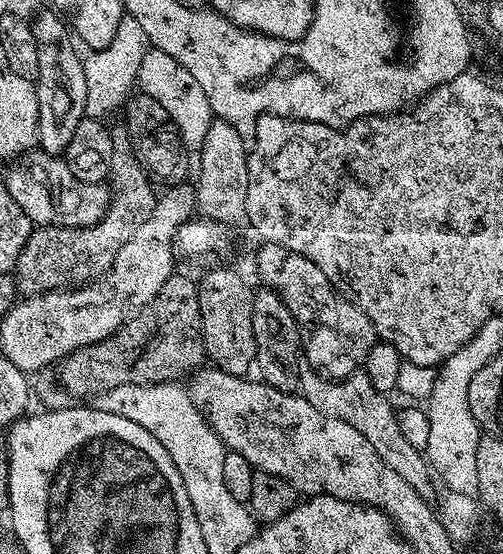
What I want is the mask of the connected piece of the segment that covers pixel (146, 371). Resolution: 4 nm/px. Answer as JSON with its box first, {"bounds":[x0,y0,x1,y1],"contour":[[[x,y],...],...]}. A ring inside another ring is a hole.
{"bounds":[58,274,207,398],"contour":[[[172,274],[153,302],[126,320],[109,338],[78,348],[61,361],[58,383],[72,397],[95,398],[113,386],[126,384],[170,384],[183,378],[179,376],[194,373],[204,363],[207,351],[201,334],[199,285],[179,275]]]}

